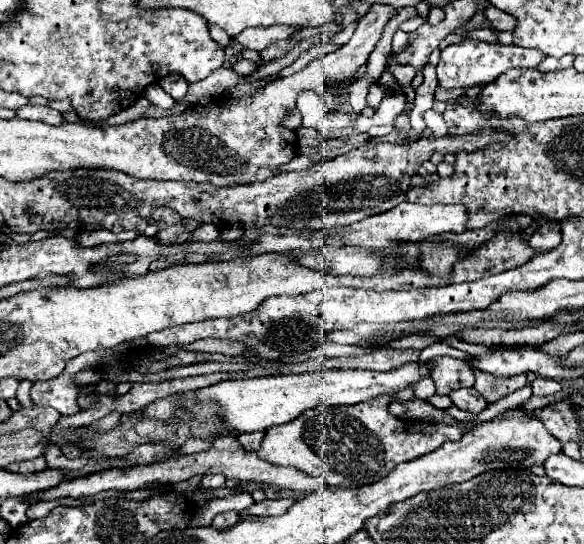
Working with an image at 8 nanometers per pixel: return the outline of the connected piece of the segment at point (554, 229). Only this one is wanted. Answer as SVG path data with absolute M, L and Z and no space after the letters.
M548 224L534 232L534 236L528 240L530 248L536 250L536 254L550 252L556 244L560 244L560 224Z

